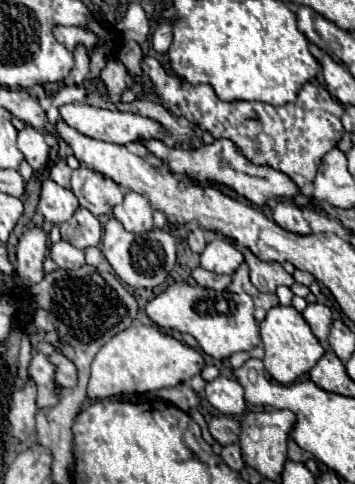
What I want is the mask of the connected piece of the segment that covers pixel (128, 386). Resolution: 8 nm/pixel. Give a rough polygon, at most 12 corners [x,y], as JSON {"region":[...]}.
{"region":[[138,324],[92,362],[88,396],[154,392],[204,368],[198,350]]}

